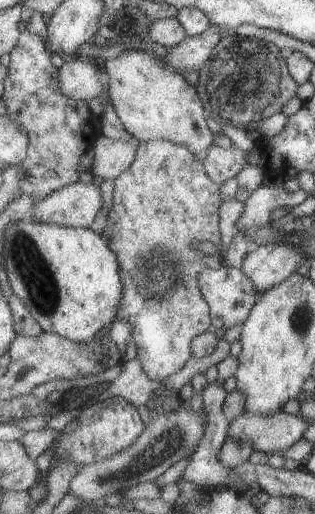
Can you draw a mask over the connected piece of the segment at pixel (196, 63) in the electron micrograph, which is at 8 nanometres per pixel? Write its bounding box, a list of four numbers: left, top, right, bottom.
[160,24,226,73]

